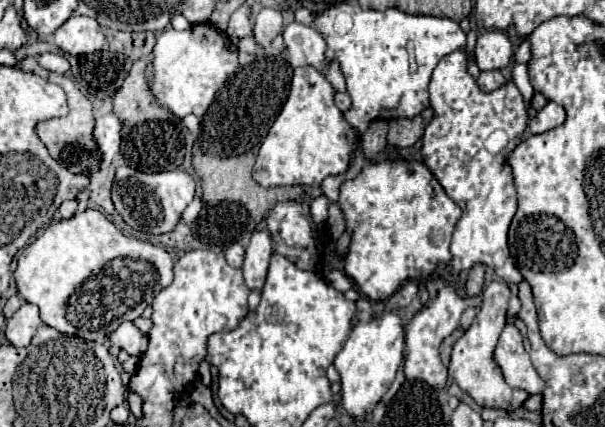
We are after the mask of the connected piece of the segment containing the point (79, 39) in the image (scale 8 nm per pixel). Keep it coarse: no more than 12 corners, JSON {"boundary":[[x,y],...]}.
{"boundary":[[70,17],[54,33],[68,55],[102,49],[104,31],[90,17]]}

